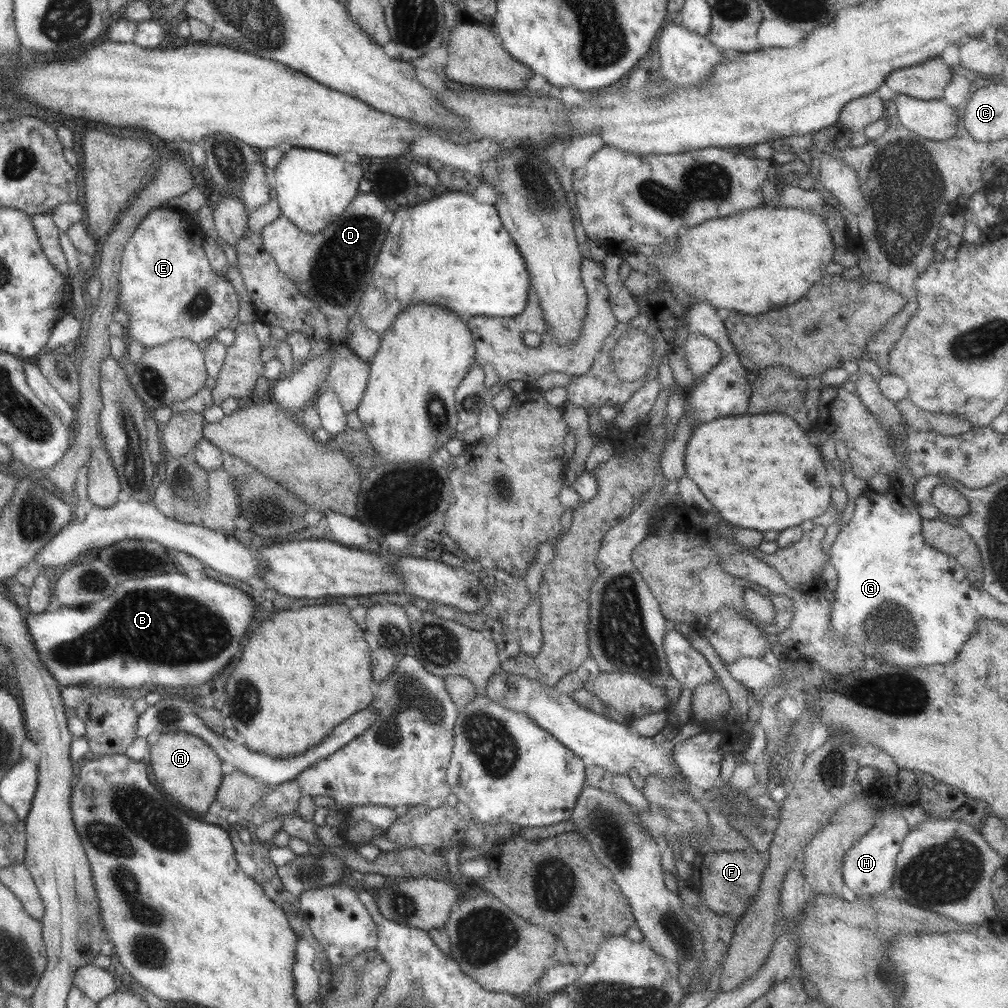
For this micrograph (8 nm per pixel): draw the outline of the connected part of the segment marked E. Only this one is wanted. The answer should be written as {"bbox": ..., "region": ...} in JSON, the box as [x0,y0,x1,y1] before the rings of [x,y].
{"bbox":[118,206,238,349],"region":[[[162,206],[152,208],[144,217],[137,223],[133,234],[129,237],[129,240],[125,243],[120,269],[118,272],[118,308],[125,311],[127,318],[129,319],[129,326],[127,326],[125,341],[135,341],[139,345],[143,346],[143,349],[151,349],[154,345],[163,345],[173,339],[185,339],[195,344],[198,344],[202,340],[212,340],[217,333],[225,328],[236,319],[238,305],[238,294],[235,292],[231,283],[227,281],[223,276],[217,275],[209,265],[203,249],[201,249],[201,242],[205,239],[205,235],[198,226],[193,223],[190,214],[183,210],[169,210],[164,209]]]}

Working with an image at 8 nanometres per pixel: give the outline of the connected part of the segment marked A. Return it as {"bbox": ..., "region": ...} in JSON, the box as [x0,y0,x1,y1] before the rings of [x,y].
{"bbox":[146,732,225,812],"region":[[[165,732],[150,740],[149,749],[150,754],[146,760],[163,792],[193,812],[208,812],[209,805],[216,800],[217,788],[225,772],[220,768],[219,757],[211,747],[198,736],[185,732]]]}

